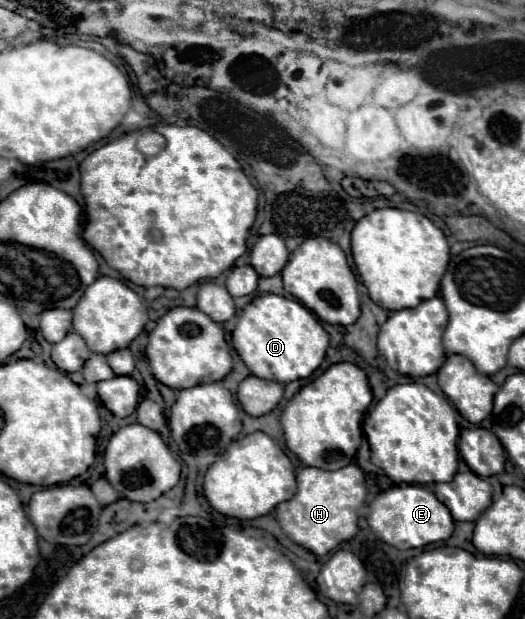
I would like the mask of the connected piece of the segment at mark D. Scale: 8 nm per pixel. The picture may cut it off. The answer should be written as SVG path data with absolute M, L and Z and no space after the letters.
M264 294L256 296L242 312L242 318L232 332L232 344L254 376L288 384L298 378L308 378L322 364L330 336L316 316L300 302Z

